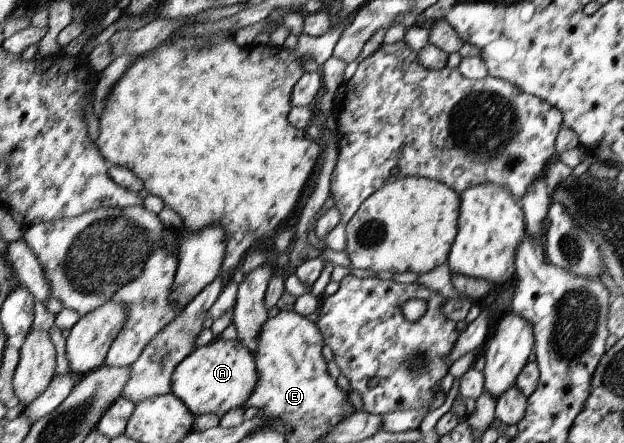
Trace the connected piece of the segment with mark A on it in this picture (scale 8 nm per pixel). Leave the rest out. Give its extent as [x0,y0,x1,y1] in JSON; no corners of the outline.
[171,337,259,418]

